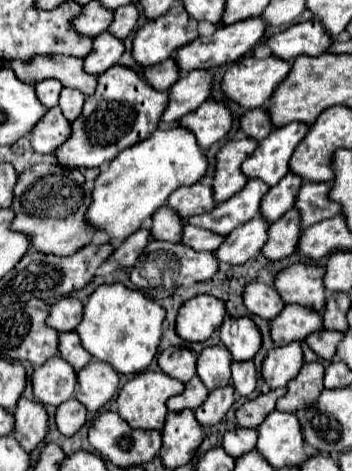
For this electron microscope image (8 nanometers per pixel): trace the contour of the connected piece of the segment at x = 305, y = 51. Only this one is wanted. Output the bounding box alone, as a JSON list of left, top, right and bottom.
[266,19,332,61]

